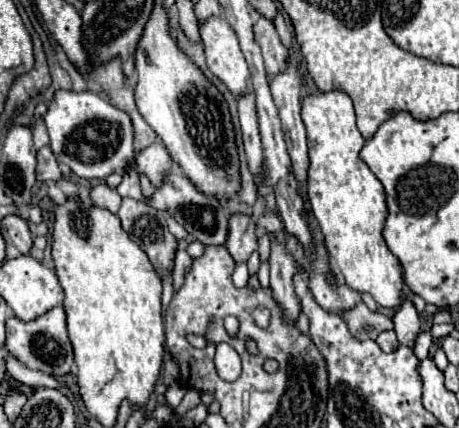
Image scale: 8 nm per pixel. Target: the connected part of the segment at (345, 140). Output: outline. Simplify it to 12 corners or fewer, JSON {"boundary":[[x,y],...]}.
{"boundary":[[303,96],[307,200],[331,266],[385,308],[403,296],[385,190],[351,98]]}

